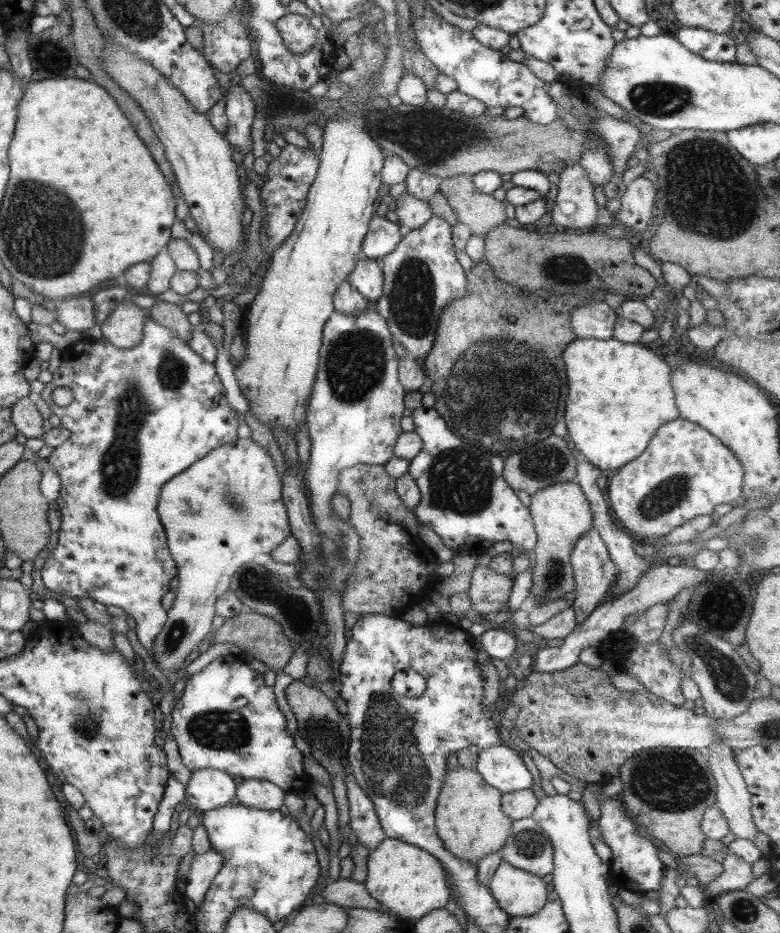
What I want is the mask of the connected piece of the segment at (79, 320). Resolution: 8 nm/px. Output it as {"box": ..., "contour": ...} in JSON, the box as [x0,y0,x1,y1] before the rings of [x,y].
{"box":[56,297,94,332],"contour":[[[73,297],[56,303],[56,320],[66,330],[86,332],[94,325],[93,303],[89,297]]]}

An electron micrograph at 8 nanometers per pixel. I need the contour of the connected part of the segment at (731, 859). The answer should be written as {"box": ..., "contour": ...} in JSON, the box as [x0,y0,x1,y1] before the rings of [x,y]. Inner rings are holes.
{"box":[701,852,753,902],"contour":[[[728,852],[727,856],[723,859],[722,871],[718,878],[705,886],[701,886],[704,896],[708,902],[715,896],[721,895],[722,892],[742,890],[750,882],[753,881],[751,875],[750,864],[741,860],[736,854]]]}

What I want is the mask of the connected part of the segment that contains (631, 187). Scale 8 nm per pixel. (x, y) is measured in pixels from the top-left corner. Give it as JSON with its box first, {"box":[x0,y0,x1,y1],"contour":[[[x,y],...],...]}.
{"box":[613,177,655,232],"contour":[[[637,177],[626,186],[623,196],[620,196],[620,207],[613,220],[619,221],[633,231],[641,232],[647,228],[647,223],[654,211],[655,185],[644,177]]]}

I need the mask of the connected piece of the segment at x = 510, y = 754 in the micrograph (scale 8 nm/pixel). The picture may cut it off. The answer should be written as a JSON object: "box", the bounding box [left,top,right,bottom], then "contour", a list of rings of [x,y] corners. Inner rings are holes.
{"box":[475,744,532,795],"contour":[[[500,744],[480,748],[475,766],[481,778],[501,795],[527,790],[532,784],[529,771],[511,746]]]}

